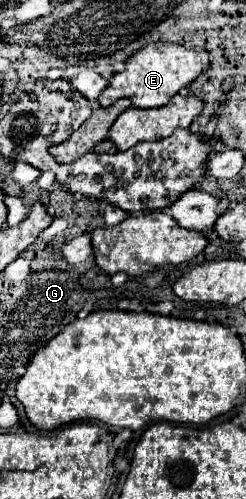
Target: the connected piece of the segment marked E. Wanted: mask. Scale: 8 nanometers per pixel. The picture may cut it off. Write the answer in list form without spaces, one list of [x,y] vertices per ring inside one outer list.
[[[149,43],[133,57],[127,59],[123,71],[115,73],[109,79],[107,89],[97,97],[101,107],[113,105],[121,97],[129,97],[133,107],[149,109],[149,107],[163,107],[169,99],[181,89],[195,81],[205,69],[209,67],[209,53],[197,49],[185,49],[183,45],[175,43]]]

